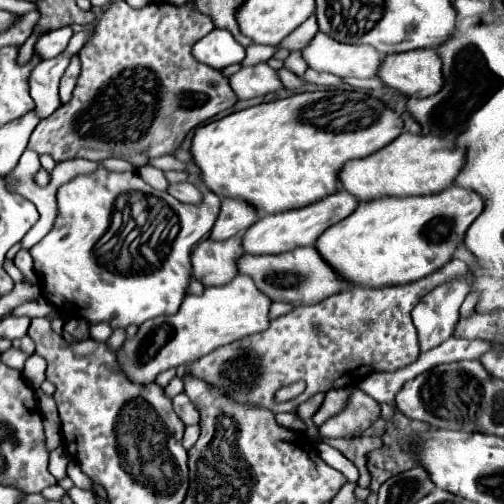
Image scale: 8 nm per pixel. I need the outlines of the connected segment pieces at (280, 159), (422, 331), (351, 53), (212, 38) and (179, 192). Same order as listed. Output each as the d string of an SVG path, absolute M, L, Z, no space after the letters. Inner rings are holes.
M302 92L198 126L190 152L200 168L200 182L208 190L224 198L244 200L264 216L294 210L334 194L338 172L346 160L374 154L400 132L400 116L366 92Z
M448 280L448 284L440 284L440 288L434 288L420 300L420 304L416 304L416 308L412 310L412 322L418 330L418 340L420 340L422 352L438 346L440 342L448 340L452 336L454 324L458 322L458 316L460 316L458 308L470 290L472 288L468 288L468 284L464 284L464 280Z
M318 32L308 46L302 48L304 62L316 72L330 72L342 78L374 78L382 54L366 44L340 44Z
M214 28L210 34L200 38L194 48L194 58L214 70L222 70L230 64L242 62L246 56L246 50L234 40L234 36L228 30Z
M190 182L170 184L170 186L168 186L168 192L170 192L174 198L178 198L178 200L182 200L182 202L190 202L190 204L198 204L198 202L202 200L200 190L198 190L194 184L190 184Z

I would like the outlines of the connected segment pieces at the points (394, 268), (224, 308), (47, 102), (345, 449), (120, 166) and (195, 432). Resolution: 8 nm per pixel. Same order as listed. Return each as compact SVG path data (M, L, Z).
M450 186L444 192L430 196L378 198L372 202L360 202L360 208L356 208L356 212L348 216L348 220L334 224L332 228L328 228L328 232L320 234L318 252L324 260L328 260L328 264L332 264L332 268L336 268L338 276L342 276L342 280L348 280L350 284L368 288L410 284L436 272L452 258L456 246L464 240L466 230L480 216L482 210L484 210L482 198L476 192L458 186Z
M238 274L224 286L210 286L200 296L186 296L176 314L158 316L140 324L136 336L126 338L116 352L118 368L134 384L150 384L164 370L190 364L214 348L266 330L268 308L270 300L256 288L252 278Z
M92 30L86 32L76 32L68 44L68 48L52 58L52 60L44 60L40 66L34 68L32 76L30 76L30 96L36 102L36 114L38 116L50 116L54 110L58 110L62 106L60 96L58 96L58 82L70 62L70 58L80 52L80 48L84 46L84 42L88 40L88 36L92 34Z
M330 438L330 446L336 448L338 452L342 452L360 472L360 480L358 484L360 486L368 486L370 482L370 474L366 470L366 454L374 448L380 446L380 440L378 438L354 438L354 440L342 440L342 438Z
M106 158L100 162L104 168L108 168L110 172L122 172L122 170L134 170L134 166L124 160L124 158Z
M188 426L188 428L186 428L186 432L184 432L184 438L182 438L184 448L186 448L186 450L190 450L190 448L196 444L198 436L200 436L200 428L198 428L198 426Z

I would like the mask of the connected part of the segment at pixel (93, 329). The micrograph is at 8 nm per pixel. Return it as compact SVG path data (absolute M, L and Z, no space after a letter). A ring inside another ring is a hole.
M96 324L96 326L90 326L90 338L96 340L96 342L106 342L110 334L112 334L112 328L110 328L108 324Z

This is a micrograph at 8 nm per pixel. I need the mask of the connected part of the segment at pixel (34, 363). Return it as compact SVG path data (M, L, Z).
M37 354L30 356L25 362L24 380L32 389L39 389L46 379L46 367L46 360Z

